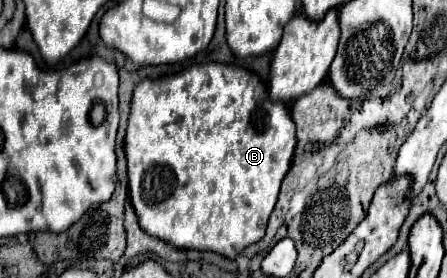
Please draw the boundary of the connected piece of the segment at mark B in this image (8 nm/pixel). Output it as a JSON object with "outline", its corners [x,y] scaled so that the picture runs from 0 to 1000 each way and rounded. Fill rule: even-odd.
{"outline":[[[461,227],[461,234],[430,234],[421,255],[385,270],[385,277],[318,284],[300,313],[286,464],[282,464],[282,522],[277,522],[282,579],[286,579],[286,701],[291,701],[295,745],[309,773],[313,817],[331,845],[358,853],[362,867],[376,867],[394,896],[479,903],[506,932],[528,932],[528,917],[541,910],[555,881],[577,874],[591,853],[600,781],[604,781],[604,766],[617,737],[617,716],[622,716],[626,658],[649,608],[658,529],[662,529],[662,457],[658,457],[658,435],[653,435],[640,378],[604,363],[595,313],[555,248],[541,248],[528,234],[506,234],[506,227]]]}

